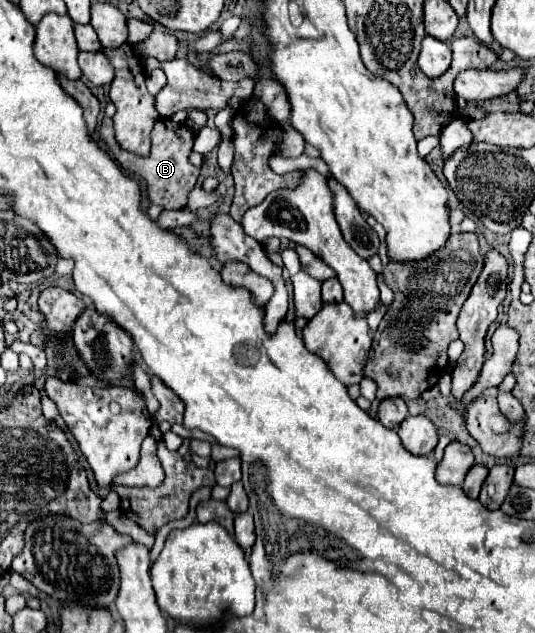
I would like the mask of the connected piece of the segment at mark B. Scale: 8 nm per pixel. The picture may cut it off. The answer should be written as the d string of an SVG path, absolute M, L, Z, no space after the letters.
M103 118L101 128L99 128L109 152L113 154L113 158L121 164L123 170L127 170L129 174L143 178L147 182L149 188L149 198L153 204L159 204L163 208L185 208L187 206L187 196L191 192L191 188L195 186L197 178L199 178L199 168L195 168L189 162L189 154L193 148L193 130L187 124L175 124L171 118L161 118L157 122L157 140L151 146L151 154L147 156L137 156L137 154L129 154L127 150L123 150L115 136L113 136L113 122L111 118Z

